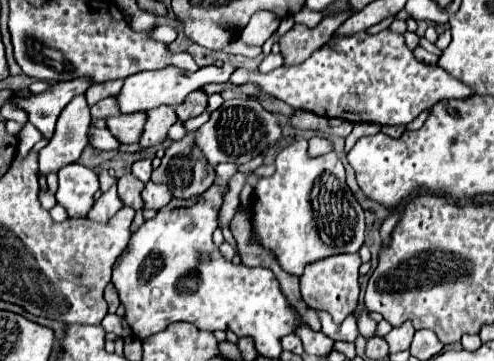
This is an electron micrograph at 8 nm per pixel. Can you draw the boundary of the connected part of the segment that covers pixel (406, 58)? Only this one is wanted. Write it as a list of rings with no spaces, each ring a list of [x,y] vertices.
[[[388,29],[378,35],[362,31],[358,35],[330,41],[304,63],[278,67],[266,75],[236,69],[230,81],[258,83],[264,93],[294,109],[312,111],[322,117],[340,117],[352,123],[372,121],[378,125],[408,125],[440,99],[464,99],[472,95],[470,87],[448,75],[438,65],[416,61],[404,43],[404,37]]]

